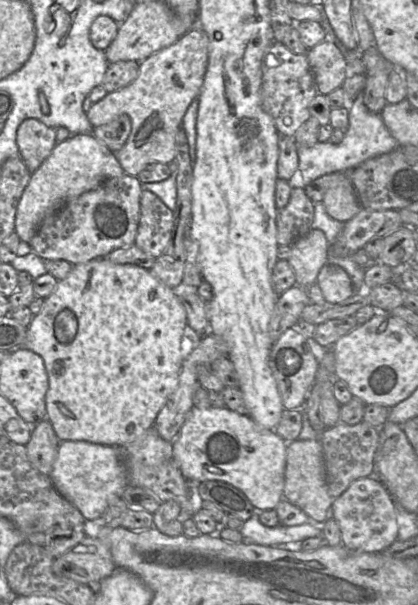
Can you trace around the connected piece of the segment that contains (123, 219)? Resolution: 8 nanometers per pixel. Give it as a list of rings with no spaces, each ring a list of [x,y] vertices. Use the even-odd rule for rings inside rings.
[[[126,173],[106,180],[97,189],[69,201],[46,219],[29,245],[43,260],[65,260],[78,265],[135,244],[140,221],[141,186],[138,177]]]

